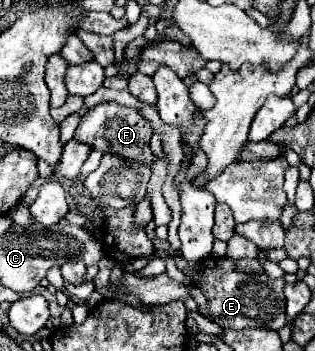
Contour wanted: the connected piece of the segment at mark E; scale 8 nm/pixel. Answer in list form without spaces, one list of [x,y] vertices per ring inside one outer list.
[[[207,258],[197,266],[183,270],[187,276],[193,276],[193,282],[201,288],[207,298],[209,312],[205,318],[217,322],[221,328],[271,328],[279,330],[287,324],[285,316],[285,296],[283,296],[283,278],[269,278],[265,272],[243,272],[237,270],[237,262],[231,258]]]

